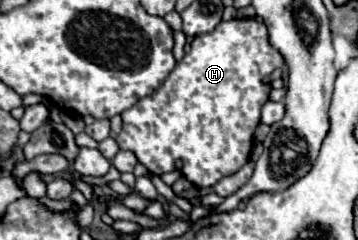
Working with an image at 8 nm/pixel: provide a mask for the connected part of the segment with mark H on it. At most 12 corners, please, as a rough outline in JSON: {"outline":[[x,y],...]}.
{"outline":[[256,18],[196,36],[120,150],[198,188],[240,170],[284,66]]}

